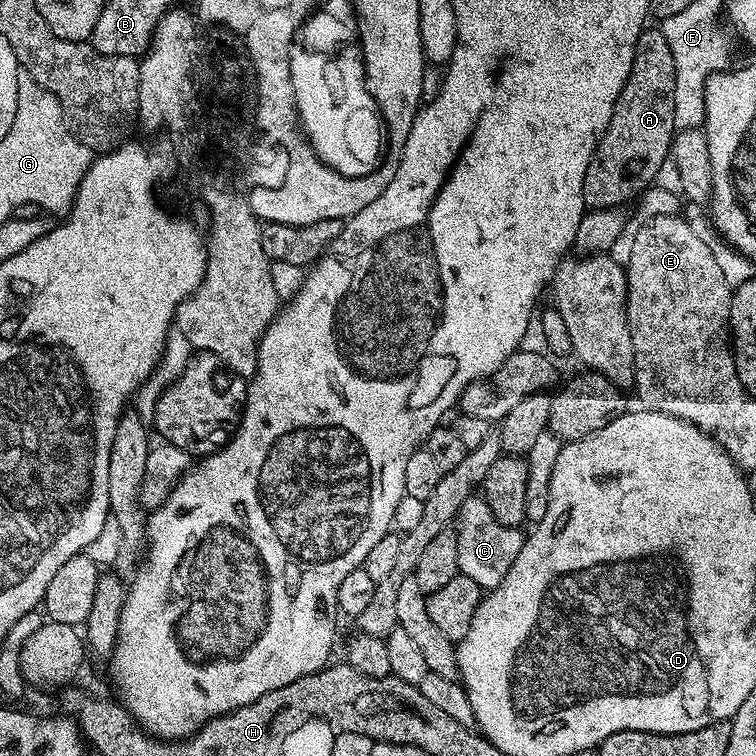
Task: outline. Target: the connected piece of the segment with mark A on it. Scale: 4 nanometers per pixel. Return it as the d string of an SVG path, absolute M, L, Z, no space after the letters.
M648 26L636 43L636 57L622 86L622 94L618 94L618 102L614 102L610 126L606 126L606 134L602 134L590 158L584 179L585 209L628 206L628 203L632 204L641 193L655 185L662 162L670 159L672 141L677 131L674 120L674 54L666 43L666 34L662 34L658 26Z

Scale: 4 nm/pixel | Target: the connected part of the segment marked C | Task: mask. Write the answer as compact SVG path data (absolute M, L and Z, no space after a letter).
M480 494L470 495L462 502L454 530L458 542L459 575L473 579L482 590L498 587L502 578L506 578L510 566L514 566L518 550L522 550L525 533L520 528L502 526Z

